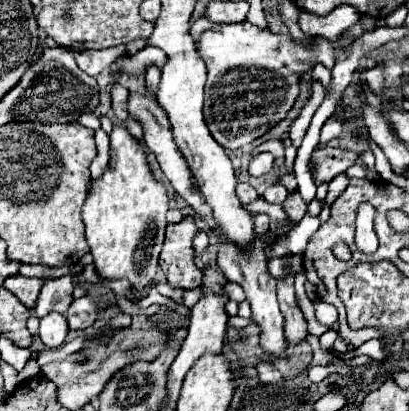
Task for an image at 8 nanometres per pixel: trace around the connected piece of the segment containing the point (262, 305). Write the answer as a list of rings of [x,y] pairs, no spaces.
[[[218,233],[220,239],[220,251],[218,251],[218,267],[220,271],[226,275],[226,279],[242,285],[244,293],[246,293],[246,301],[252,307],[252,321],[260,327],[260,347],[266,355],[270,357],[282,357],[284,353],[288,353],[290,343],[284,337],[284,315],[278,309],[278,301],[276,301],[276,279],[268,273],[266,269],[266,257],[264,257],[264,245],[260,241],[260,237],[256,237],[254,245],[252,245],[252,255],[244,257],[238,247],[234,247],[230,241],[222,239],[222,235]]]

